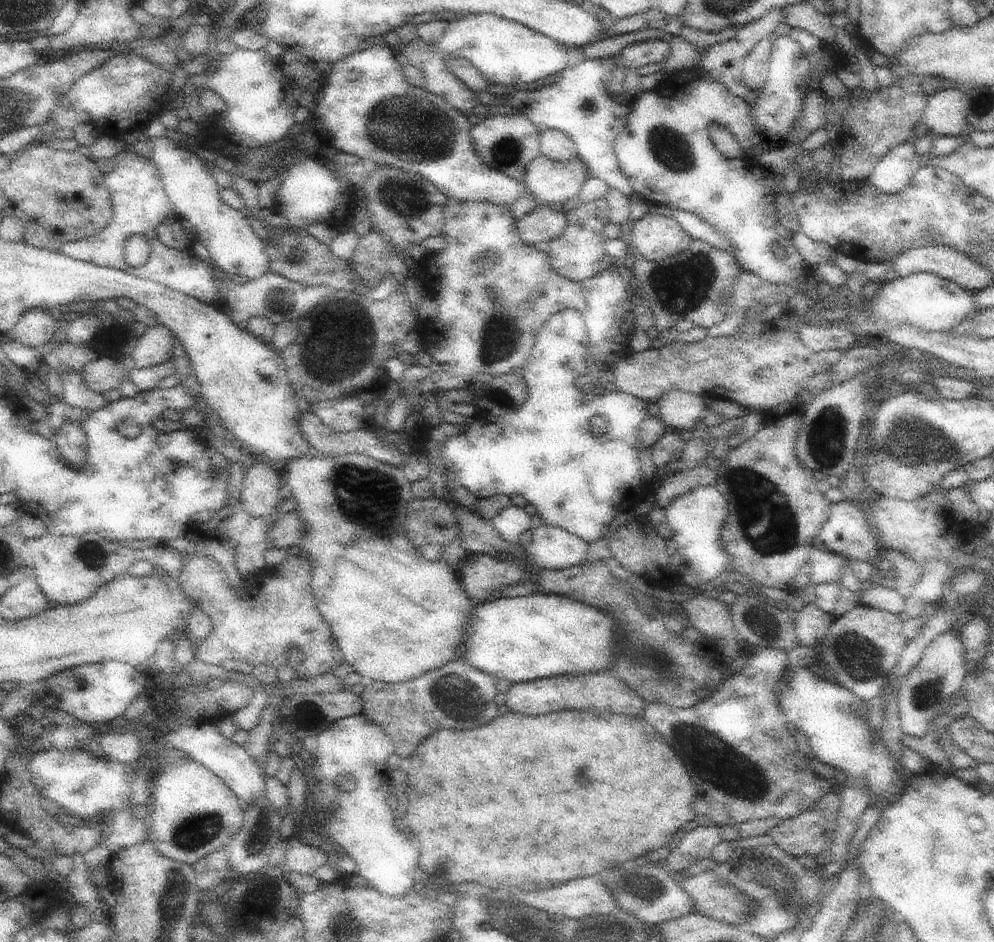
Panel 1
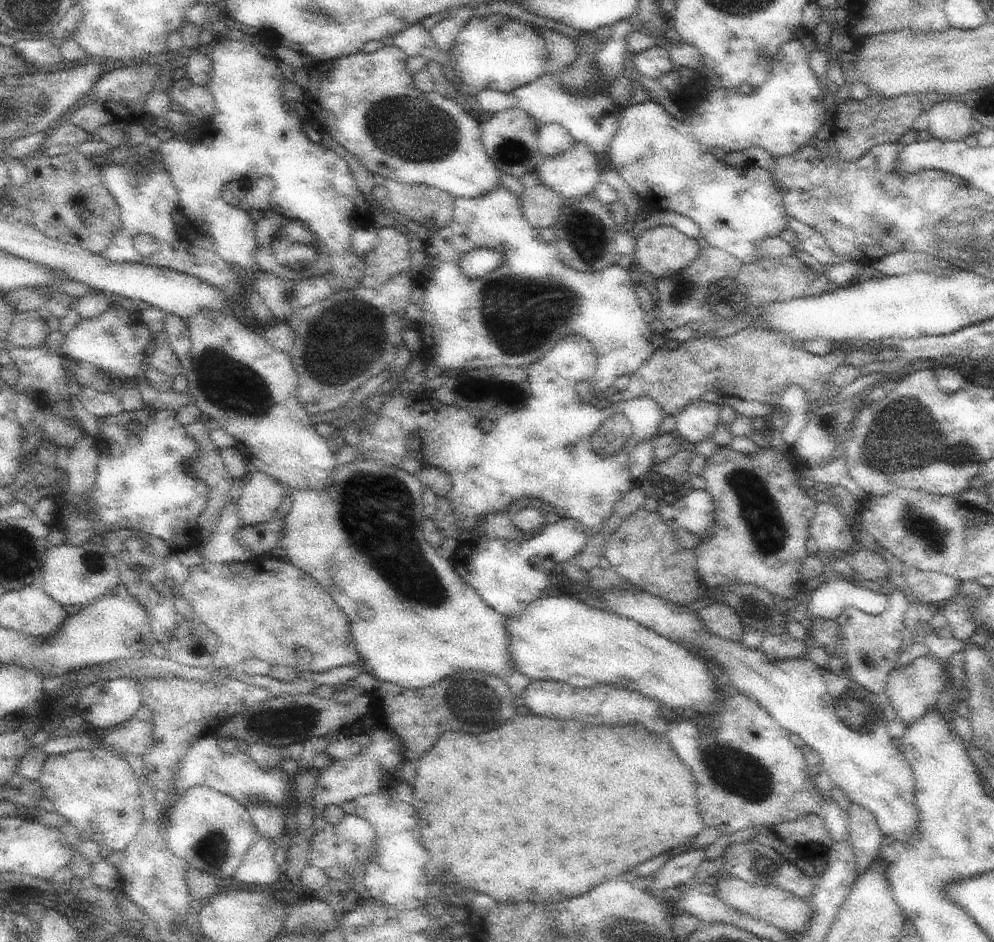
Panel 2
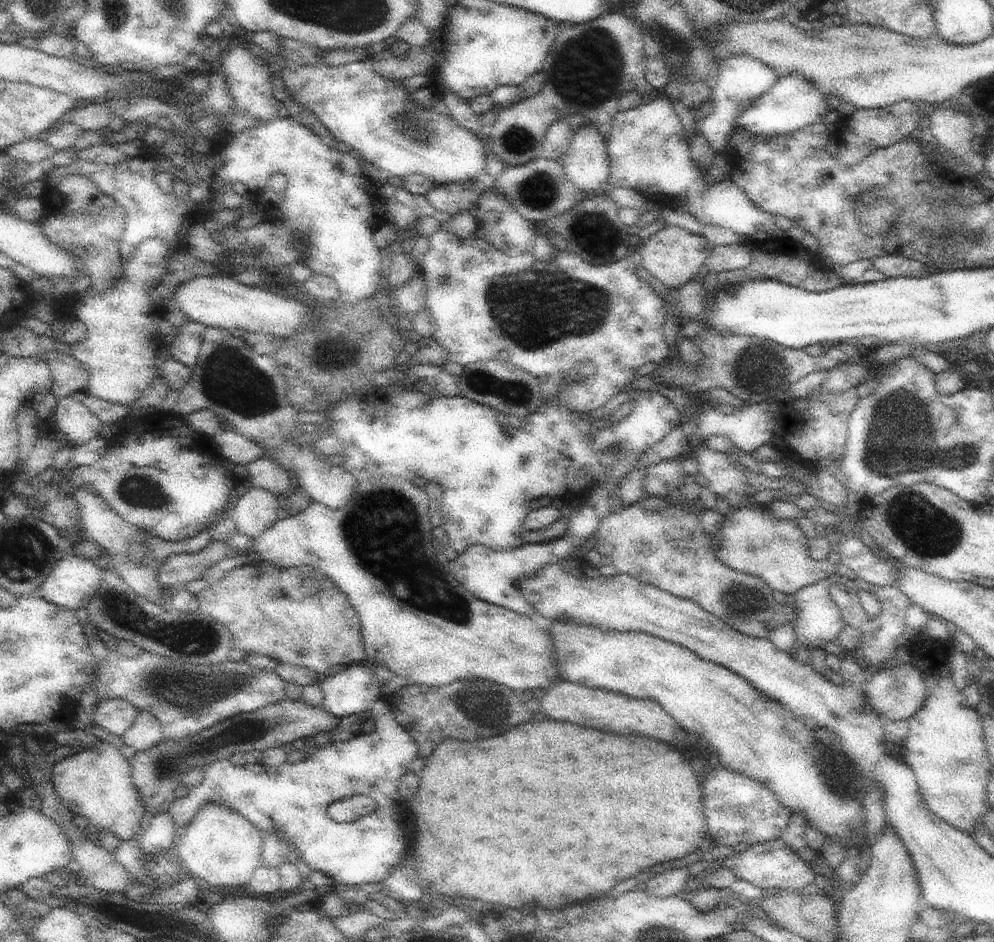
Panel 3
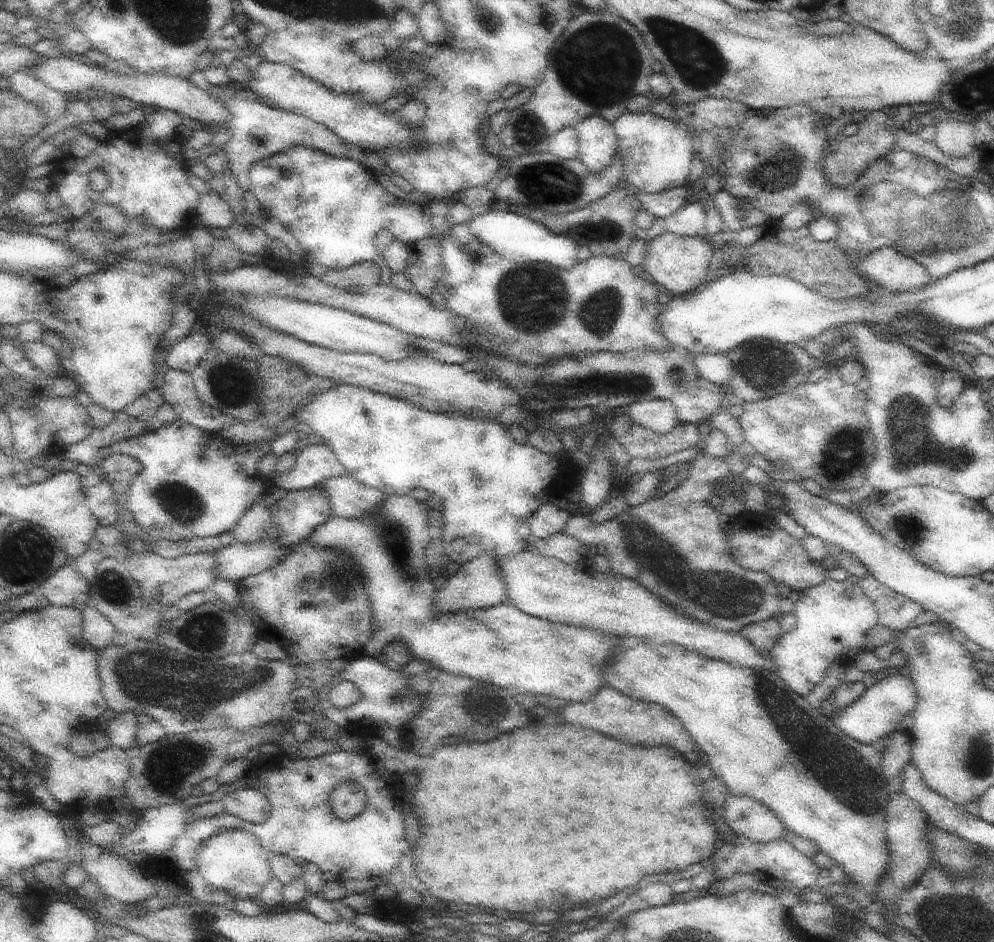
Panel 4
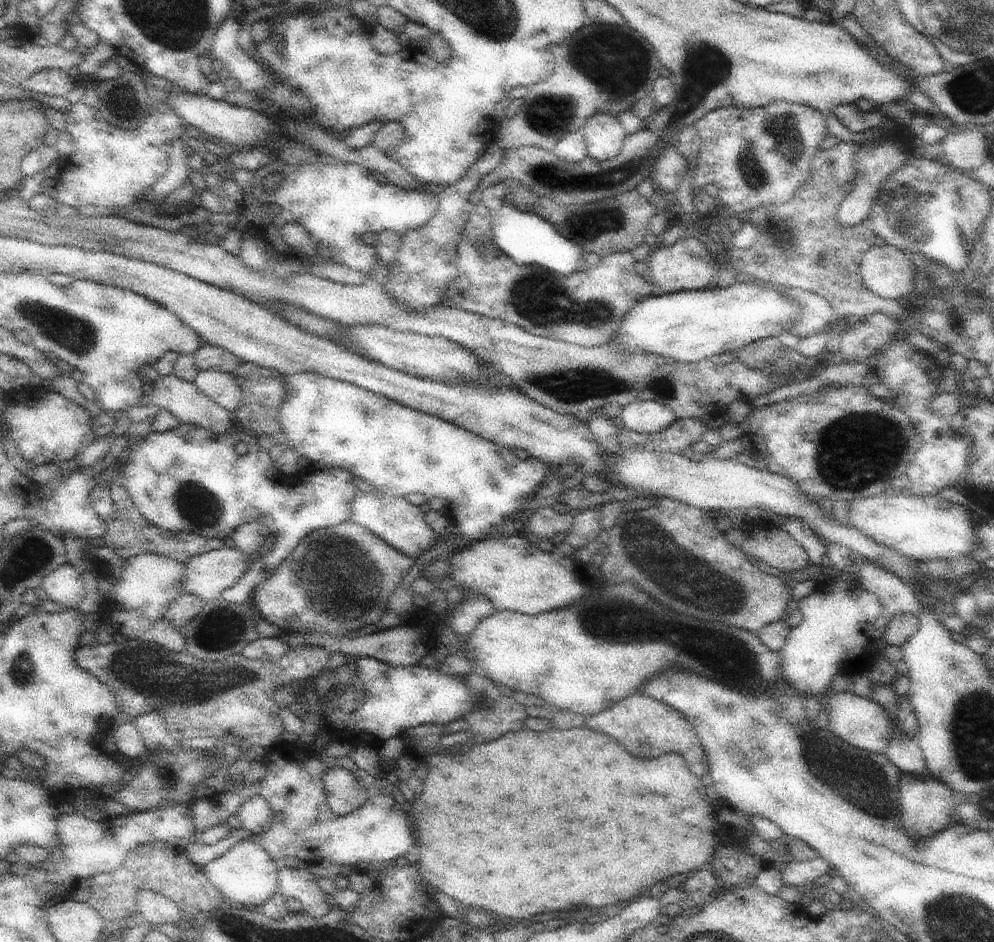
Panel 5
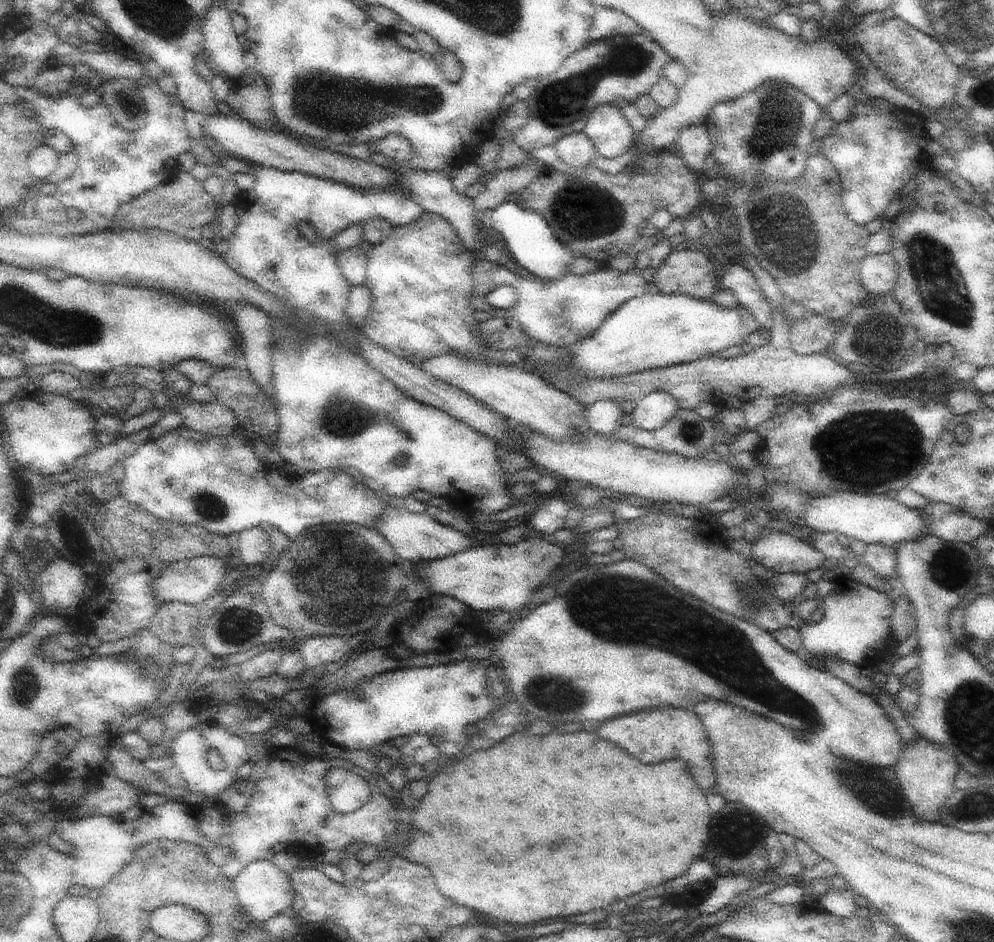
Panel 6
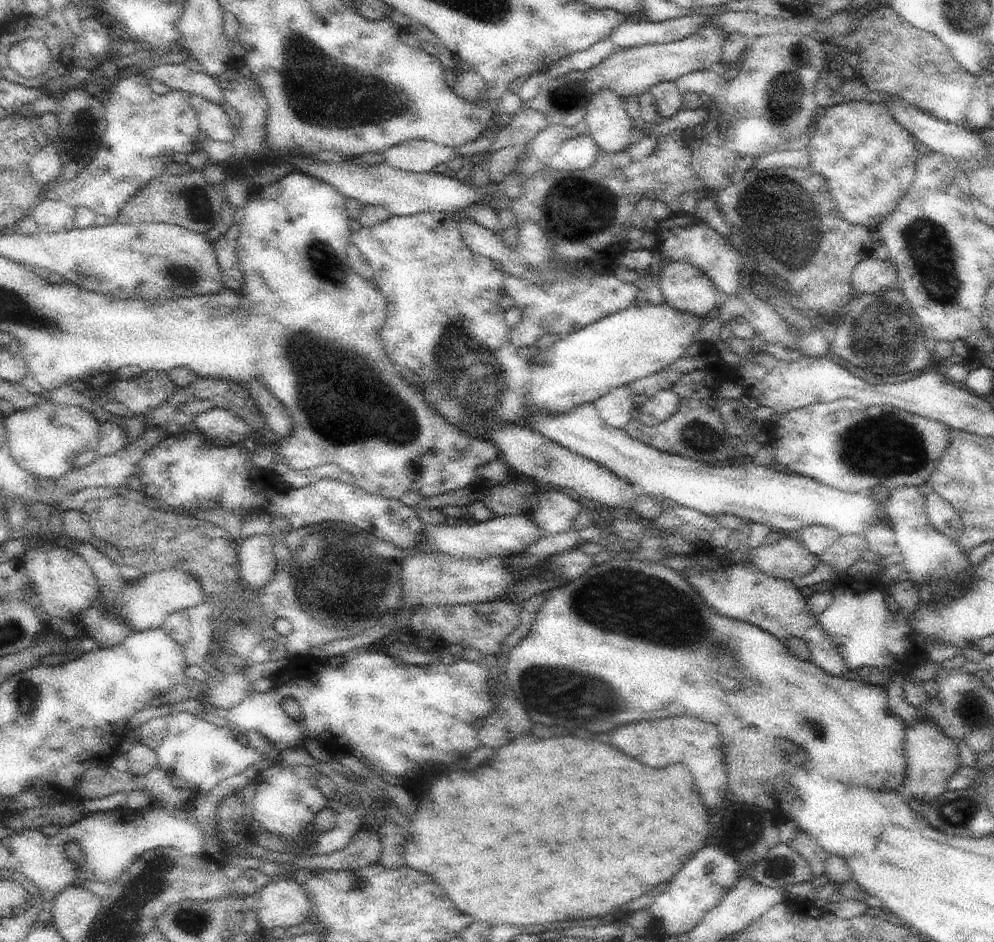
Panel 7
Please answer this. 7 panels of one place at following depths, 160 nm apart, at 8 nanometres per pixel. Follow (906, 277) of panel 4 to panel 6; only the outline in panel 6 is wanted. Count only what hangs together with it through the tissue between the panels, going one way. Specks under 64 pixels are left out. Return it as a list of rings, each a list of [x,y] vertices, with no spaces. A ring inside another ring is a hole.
[[[892,253],[868,254],[861,262],[860,280],[870,296],[887,295],[898,282],[898,269]]]

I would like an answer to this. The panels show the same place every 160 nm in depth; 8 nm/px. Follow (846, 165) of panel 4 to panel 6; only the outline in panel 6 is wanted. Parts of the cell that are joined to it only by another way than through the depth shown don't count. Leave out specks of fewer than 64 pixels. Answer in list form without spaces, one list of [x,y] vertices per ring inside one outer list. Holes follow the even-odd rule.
[[[820,152],[813,154],[809,157],[802,176],[793,181],[778,182],[772,179],[763,186],[736,187],[733,193],[724,195],[724,198],[734,210],[744,246],[758,258],[760,266],[777,282],[784,297],[840,325],[870,296],[859,273],[861,262],[868,256],[870,233],[866,227],[856,224],[847,215],[841,197],[840,175],[828,157]]]

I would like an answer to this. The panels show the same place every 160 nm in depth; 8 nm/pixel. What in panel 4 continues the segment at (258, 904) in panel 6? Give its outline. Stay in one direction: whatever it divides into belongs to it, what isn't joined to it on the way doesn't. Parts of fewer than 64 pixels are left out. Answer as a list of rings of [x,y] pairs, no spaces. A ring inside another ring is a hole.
[[[234,829],[214,834],[203,843],[196,857],[197,870],[212,890],[230,892],[232,896],[258,899],[264,885],[272,878],[273,872],[268,852],[254,836],[254,833]]]

